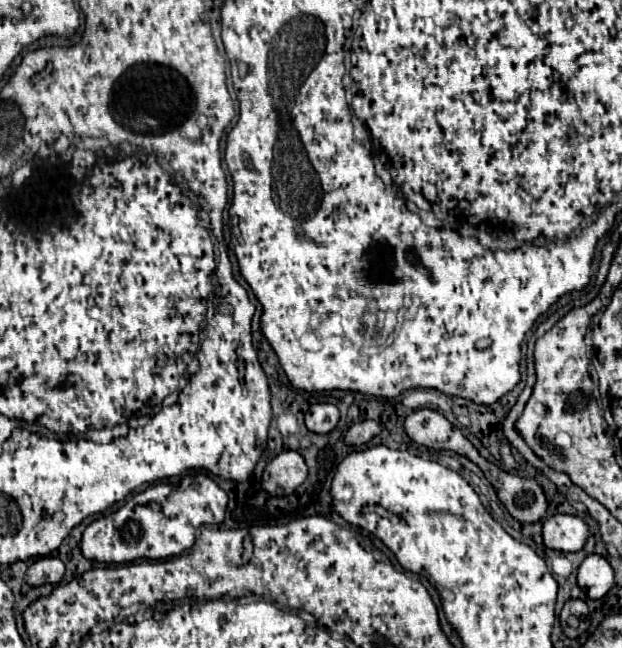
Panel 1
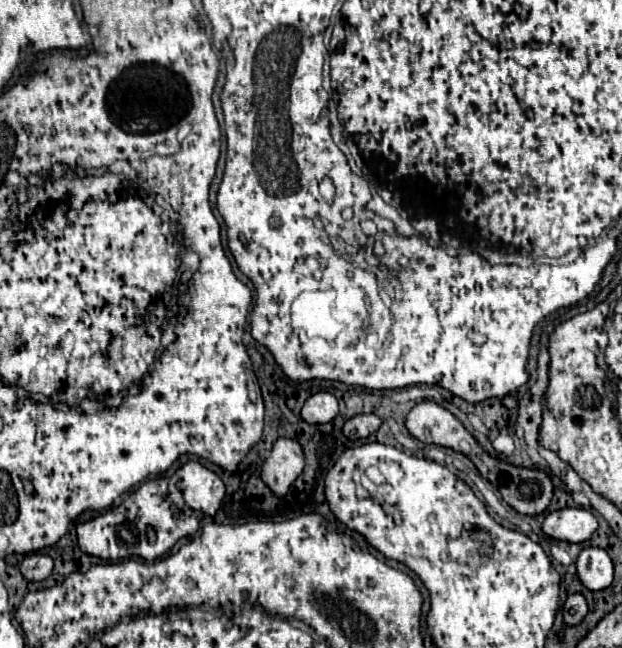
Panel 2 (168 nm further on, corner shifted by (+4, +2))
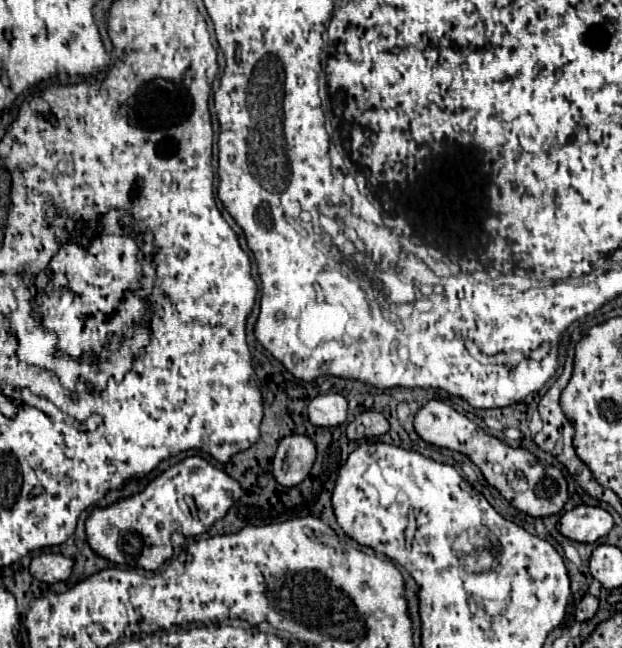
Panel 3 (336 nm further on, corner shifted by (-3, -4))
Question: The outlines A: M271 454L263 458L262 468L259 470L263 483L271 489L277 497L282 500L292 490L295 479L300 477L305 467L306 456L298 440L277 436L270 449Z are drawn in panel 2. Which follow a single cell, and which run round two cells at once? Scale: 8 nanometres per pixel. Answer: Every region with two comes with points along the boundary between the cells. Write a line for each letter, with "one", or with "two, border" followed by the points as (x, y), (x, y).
A: one

